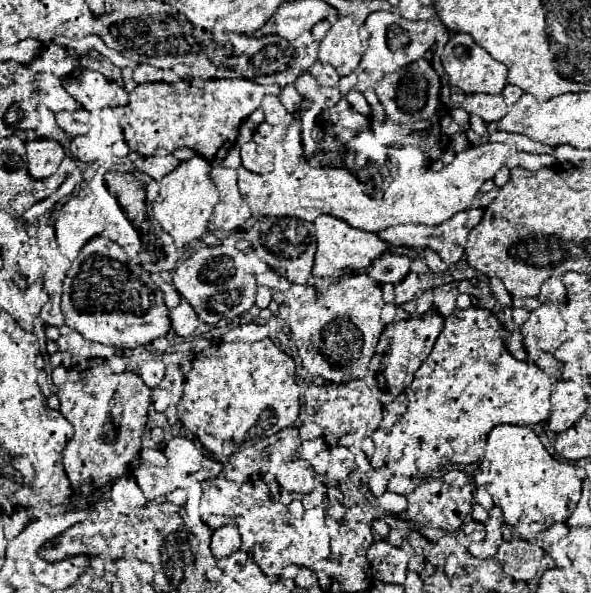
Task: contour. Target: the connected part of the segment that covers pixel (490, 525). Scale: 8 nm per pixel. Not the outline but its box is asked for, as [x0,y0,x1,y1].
[467,519,503,559]

